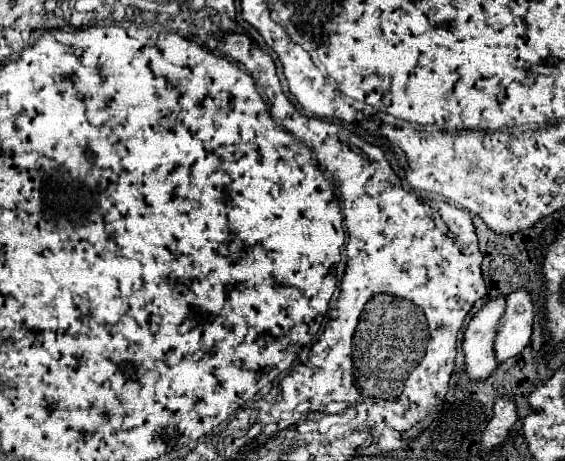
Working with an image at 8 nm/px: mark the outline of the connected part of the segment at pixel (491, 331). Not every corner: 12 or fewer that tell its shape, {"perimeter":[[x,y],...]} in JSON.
{"perimeter":[[494,298],[470,320],[464,372],[484,382],[496,370],[494,336],[506,298]]}

